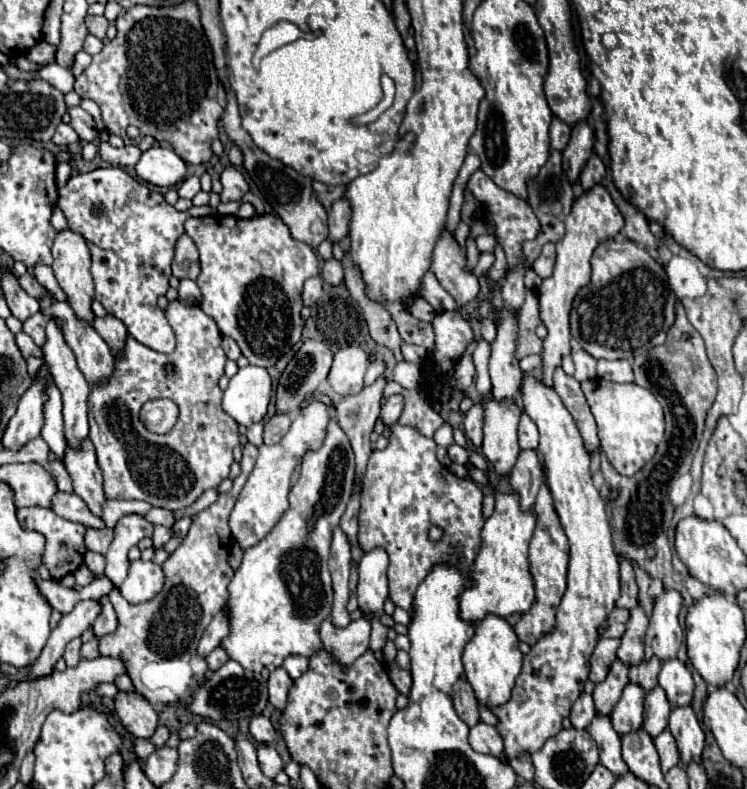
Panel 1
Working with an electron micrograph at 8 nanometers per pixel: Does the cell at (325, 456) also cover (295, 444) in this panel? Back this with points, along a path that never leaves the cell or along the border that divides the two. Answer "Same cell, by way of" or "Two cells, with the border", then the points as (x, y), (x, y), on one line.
Two cells, with the border (328, 415), (329, 421), (322, 444), (319, 444), (319, 448), (307, 448), (299, 467)

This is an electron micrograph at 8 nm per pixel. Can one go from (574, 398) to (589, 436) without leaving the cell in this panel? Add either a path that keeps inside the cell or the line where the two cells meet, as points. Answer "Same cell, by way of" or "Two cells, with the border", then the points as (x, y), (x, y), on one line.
Same cell, by way of (588, 416)

